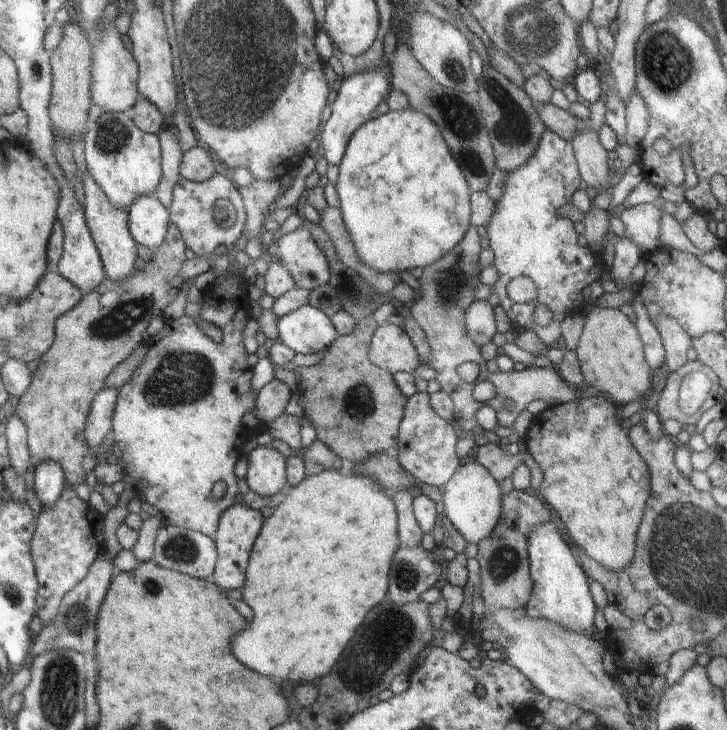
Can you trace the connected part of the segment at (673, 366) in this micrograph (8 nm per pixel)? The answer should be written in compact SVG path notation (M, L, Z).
M660 314L652 323L656 326L663 343L664 364L668 366L668 370L678 371L688 364L687 352L691 348L692 339L672 316Z

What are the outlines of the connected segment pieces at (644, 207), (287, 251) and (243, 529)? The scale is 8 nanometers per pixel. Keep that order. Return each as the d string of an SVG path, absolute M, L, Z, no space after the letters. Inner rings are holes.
M640 204L622 210L618 217L624 224L624 235L630 236L643 252L658 250L661 210L654 204Z
M304 226L278 238L279 262L290 272L295 286L312 291L329 283L331 269L326 254L320 250Z
M240 499L221 515L216 536L213 537L216 541L218 560L212 580L218 584L218 588L230 590L230 588L242 586L242 582L246 580L244 572L246 572L248 556L250 556L254 542L264 526L264 520L266 520L266 512L249 508Z

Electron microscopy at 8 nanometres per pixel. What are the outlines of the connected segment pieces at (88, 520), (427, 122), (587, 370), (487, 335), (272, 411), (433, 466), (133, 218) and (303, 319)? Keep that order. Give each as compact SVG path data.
M67 487L56 506L43 507L33 539L33 554L37 560L40 582L37 599L38 615L44 626L54 622L62 600L90 574L92 566L104 554L106 547L105 516L85 502L75 487Z
M412 108L390 110L390 112L381 114L374 120L368 120L365 124L362 124L349 141L344 158L338 164L338 172L340 176L338 176L338 184L336 184L335 188L338 193L338 200L340 200L344 222L346 222L348 230L350 230L350 237L354 242L358 256L376 272L399 273L407 270L411 271L417 267L425 268L428 264L433 264L442 259L442 256L453 251L465 239L466 230L469 230L468 226L470 226L470 202L472 201L468 200L468 196L471 196L470 188L468 188L469 184L466 184L468 178L465 177L464 170L460 168L460 164L453 156L453 152L445 141L441 128L425 113Z
M602 305L590 308L584 319L584 328L575 352L586 389L606 396L620 407L645 400L652 378L636 326L619 309L604 308Z
M478 300L467 313L469 337L478 347L483 347L497 334L495 310L487 301Z
M274 378L257 393L258 414L262 420L274 420L285 412L292 390L284 381Z
M415 393L408 398L405 416L400 425L397 450L394 456L402 460L402 468L420 482L441 488L452 479L461 464L456 456L458 433L430 406L428 393Z
M154 194L142 196L130 208L130 230L140 248L158 250L166 240L166 232L171 224L169 210L166 210Z
M304 305L278 320L279 341L295 354L316 354L332 346L336 338L336 326L332 326L328 314L312 305Z

